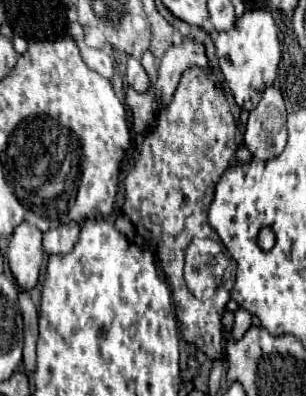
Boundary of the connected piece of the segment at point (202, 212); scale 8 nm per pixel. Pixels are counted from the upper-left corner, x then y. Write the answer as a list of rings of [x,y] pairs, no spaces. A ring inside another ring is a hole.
[[[186,69],[170,105],[158,111],[156,127],[144,135],[138,161],[124,177],[122,212],[130,219],[138,235],[142,235],[160,257],[162,269],[172,287],[172,303],[184,339],[194,343],[212,359],[218,359],[222,353],[220,319],[230,299],[230,289],[214,289],[204,299],[196,299],[192,291],[184,287],[184,253],[194,237],[216,239],[208,225],[208,207],[212,203],[218,177],[234,161],[234,135],[236,123],[224,91],[206,77],[202,69]],[[215,291],[216,299],[210,299]],[[207,299],[208,303],[200,303],[200,300]]]

